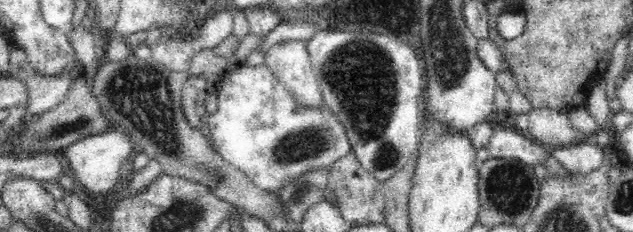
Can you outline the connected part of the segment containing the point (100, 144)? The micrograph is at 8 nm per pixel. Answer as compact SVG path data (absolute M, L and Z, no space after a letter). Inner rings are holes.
M110 127L108 131L102 131L98 135L84 137L77 143L66 148L64 155L70 163L70 169L74 171L74 179L78 179L80 187L86 189L86 195L106 195L114 189L120 177L120 167L126 161L134 146L128 134L121 129Z

